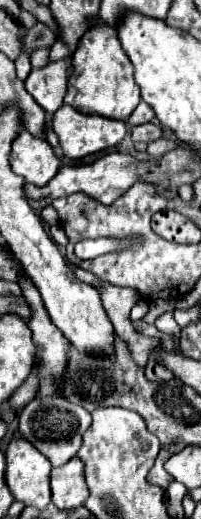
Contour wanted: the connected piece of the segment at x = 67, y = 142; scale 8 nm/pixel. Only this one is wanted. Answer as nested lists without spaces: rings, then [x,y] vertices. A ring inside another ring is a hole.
[[[63,104],[51,120],[53,132],[59,136],[59,144],[67,158],[83,158],[99,150],[111,148],[127,134],[125,122],[109,122],[93,114],[81,114],[69,104]]]

